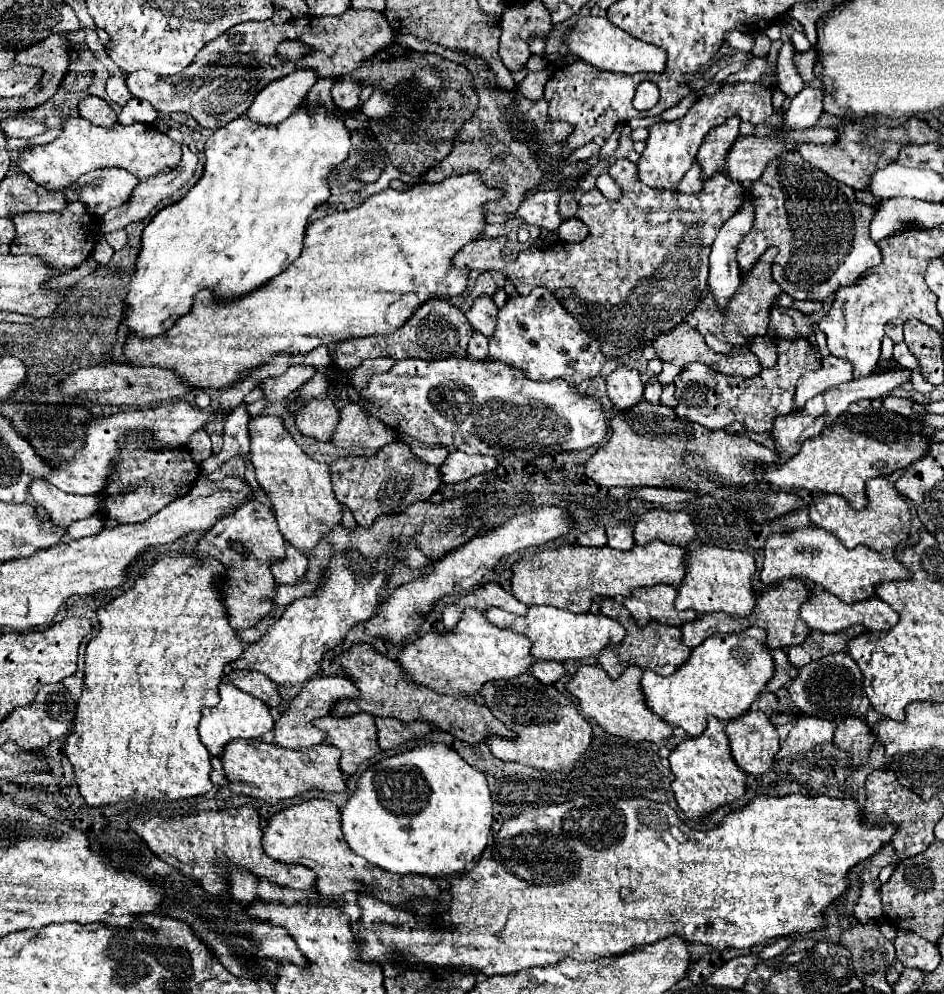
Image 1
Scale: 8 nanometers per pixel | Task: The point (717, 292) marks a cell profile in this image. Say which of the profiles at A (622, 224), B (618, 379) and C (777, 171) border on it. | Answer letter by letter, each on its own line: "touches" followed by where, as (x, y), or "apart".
A: touches (717, 234)
B: apart
C: touches (746, 233)

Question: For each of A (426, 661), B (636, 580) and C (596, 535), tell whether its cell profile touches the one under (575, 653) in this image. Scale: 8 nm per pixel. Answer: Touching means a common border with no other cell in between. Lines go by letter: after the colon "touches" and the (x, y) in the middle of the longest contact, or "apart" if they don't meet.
A: touches (515, 631)
B: touches (559, 608)
C: apart

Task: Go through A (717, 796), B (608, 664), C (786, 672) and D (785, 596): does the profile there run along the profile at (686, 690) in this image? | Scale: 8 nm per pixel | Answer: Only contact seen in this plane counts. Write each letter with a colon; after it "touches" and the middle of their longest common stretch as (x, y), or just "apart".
A: touches (706, 725)
B: touches (674, 671)
C: touches (774, 669)
D: touches (765, 636)

